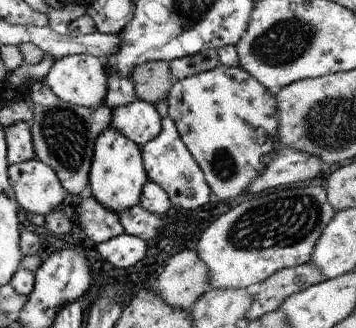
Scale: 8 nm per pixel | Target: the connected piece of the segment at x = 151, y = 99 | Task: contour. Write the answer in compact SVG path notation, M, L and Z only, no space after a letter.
M154 60L137 65L130 73L138 99L155 106L169 97L175 81L169 70L168 60Z

